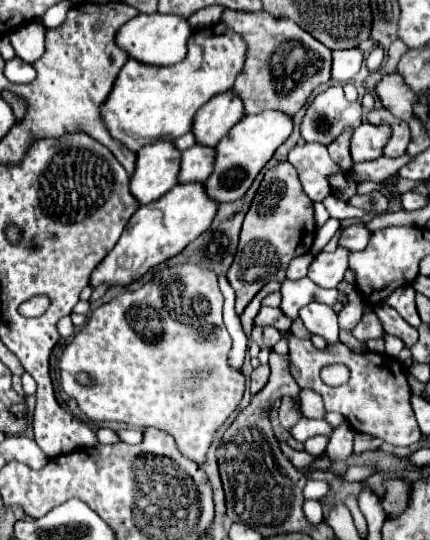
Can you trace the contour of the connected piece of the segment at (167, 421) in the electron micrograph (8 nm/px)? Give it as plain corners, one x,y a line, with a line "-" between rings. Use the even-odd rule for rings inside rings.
186,263
186,265
176,265
176,267
168,267
164,271
158,271
150,283
146,283
144,287
136,289
136,291
130,291
130,293
122,293
118,295
116,299
112,299
110,303
106,305
100,305
98,309
94,309
88,317
88,323
84,325
84,329
80,333
76,333
64,348
62,353
62,359
60,359
60,381
62,381
62,389
72,397
76,399
80,411
92,419
92,421
118,421
118,423
130,423
130,425
136,425
136,427
156,427
160,431
166,431
168,435
174,437
178,449
188,457
192,459
194,463
198,465
204,465
206,463
206,453
212,445
212,439
214,439
214,433
224,425
224,421
230,417
230,413
238,407
240,399
242,399
242,393
244,393
244,375
242,371
230,367
228,363
228,353
232,349
232,339
226,331
226,325
224,325
224,319
222,319
222,305
224,305
224,297
218,289
218,281
216,281
216,275
210,271
210,269
202,269
198,265
192,265
192,263
-
78,373
88,373
92,378
92,385
82,385
78,383
76,375

